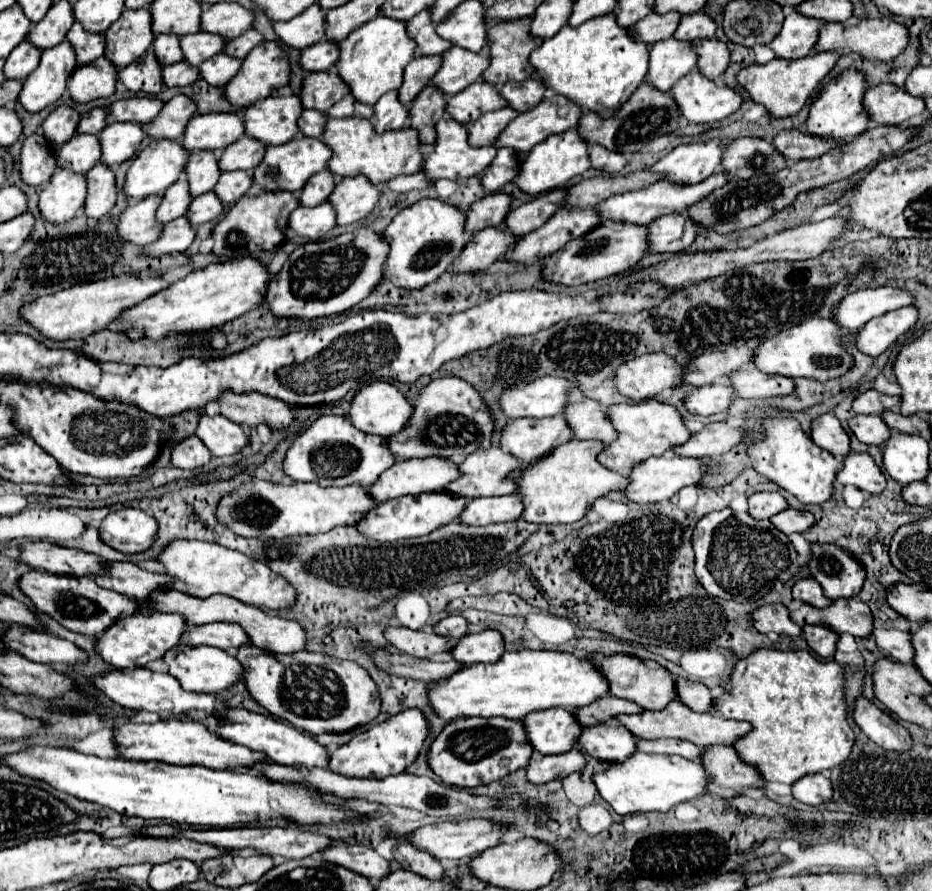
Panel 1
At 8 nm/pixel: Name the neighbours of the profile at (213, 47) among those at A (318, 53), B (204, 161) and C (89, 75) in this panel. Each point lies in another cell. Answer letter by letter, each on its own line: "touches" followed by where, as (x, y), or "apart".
A: apart
B: apart
C: apart

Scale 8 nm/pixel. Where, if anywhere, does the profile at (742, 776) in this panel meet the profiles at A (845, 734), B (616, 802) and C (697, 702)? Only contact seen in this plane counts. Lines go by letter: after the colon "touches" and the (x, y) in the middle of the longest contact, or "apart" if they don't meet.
A: touches (748, 764)
B: touches (705, 773)
C: apart

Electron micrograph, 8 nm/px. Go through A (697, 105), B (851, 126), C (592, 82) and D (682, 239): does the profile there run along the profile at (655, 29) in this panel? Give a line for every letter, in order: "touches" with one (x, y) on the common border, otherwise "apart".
A: apart
B: apart
C: touches (637, 38)
D: apart

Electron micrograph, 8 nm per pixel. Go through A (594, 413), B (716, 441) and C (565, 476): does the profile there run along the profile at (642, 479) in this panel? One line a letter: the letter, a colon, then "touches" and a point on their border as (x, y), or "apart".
A: apart
B: touches (683, 456)
C: touches (626, 485)

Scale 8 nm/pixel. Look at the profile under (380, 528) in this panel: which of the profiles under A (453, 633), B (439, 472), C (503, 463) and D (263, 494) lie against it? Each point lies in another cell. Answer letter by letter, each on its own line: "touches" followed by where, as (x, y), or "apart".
A: apart
B: touches (411, 494)
C: touches (456, 495)
D: touches (364, 514)

